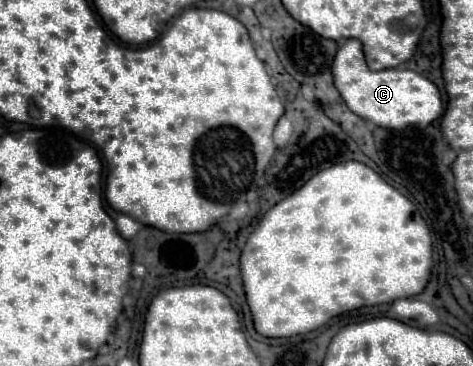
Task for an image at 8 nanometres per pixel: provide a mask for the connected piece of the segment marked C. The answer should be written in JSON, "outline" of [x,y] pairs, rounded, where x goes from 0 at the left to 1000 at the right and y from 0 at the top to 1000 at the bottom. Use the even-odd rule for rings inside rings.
{"outline":[[[734,107],[708,150],[704,216],[734,292],[814,352],[856,352],[856,347],[903,347],[937,309],[932,254],[920,227],[869,189],[810,189],[784,194],[772,172],[767,123],[755,107]]]}

